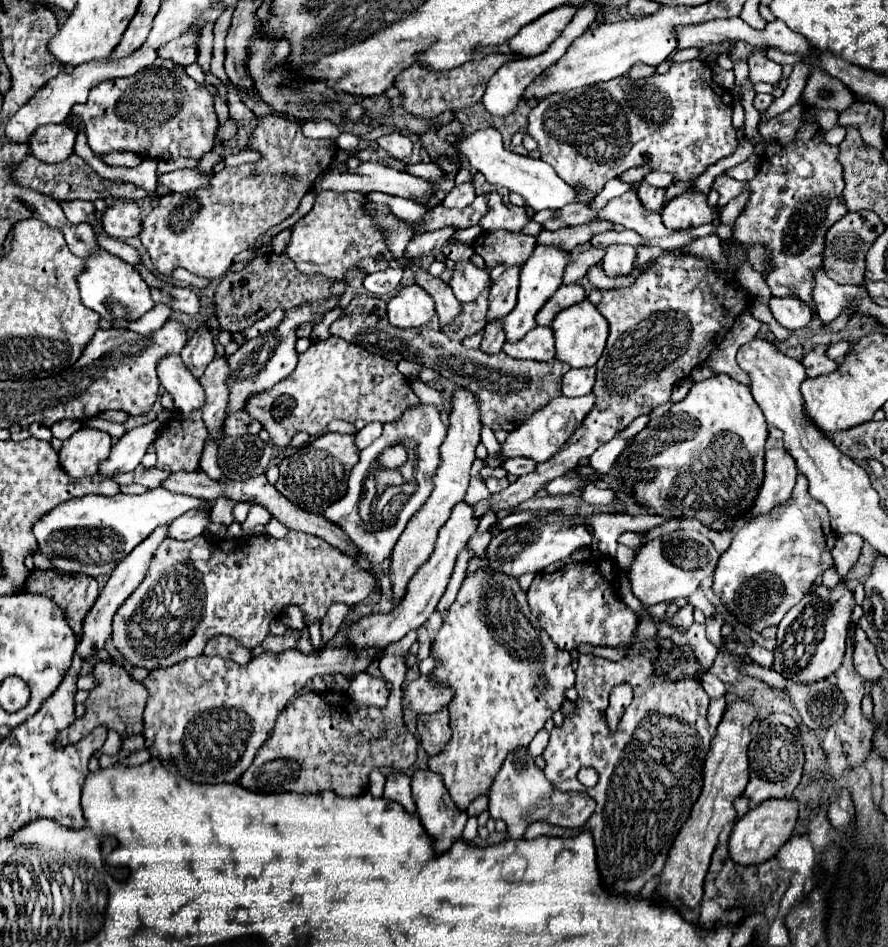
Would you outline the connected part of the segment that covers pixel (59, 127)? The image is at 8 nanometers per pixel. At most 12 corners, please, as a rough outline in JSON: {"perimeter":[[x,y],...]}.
{"perimeter":[[45,124],[31,140],[31,154],[61,162],[73,152],[71,124]]}

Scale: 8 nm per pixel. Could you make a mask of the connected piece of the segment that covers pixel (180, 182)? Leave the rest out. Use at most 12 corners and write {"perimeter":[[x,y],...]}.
{"perimeter":[[199,170],[157,174],[157,184],[171,192],[205,188],[209,178]]}

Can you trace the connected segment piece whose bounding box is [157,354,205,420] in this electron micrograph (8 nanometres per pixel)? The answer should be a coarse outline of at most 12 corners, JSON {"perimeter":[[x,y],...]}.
{"perimeter":[[179,354],[159,362],[161,386],[189,420],[205,406],[203,386]]}

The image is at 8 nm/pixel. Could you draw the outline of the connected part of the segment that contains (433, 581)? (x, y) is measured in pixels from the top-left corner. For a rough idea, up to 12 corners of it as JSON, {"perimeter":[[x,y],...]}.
{"perimeter":[[459,502],[433,556],[389,614],[349,626],[347,646],[383,648],[435,612],[479,518]]}

